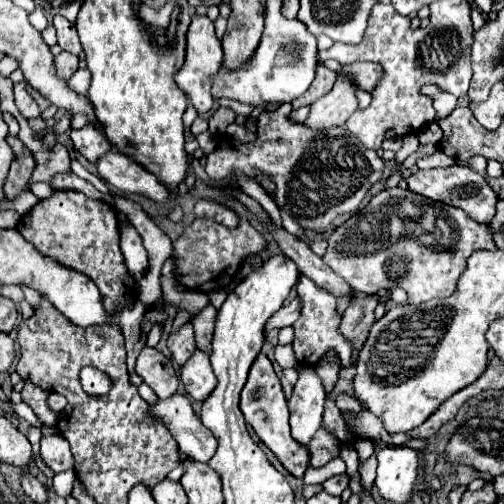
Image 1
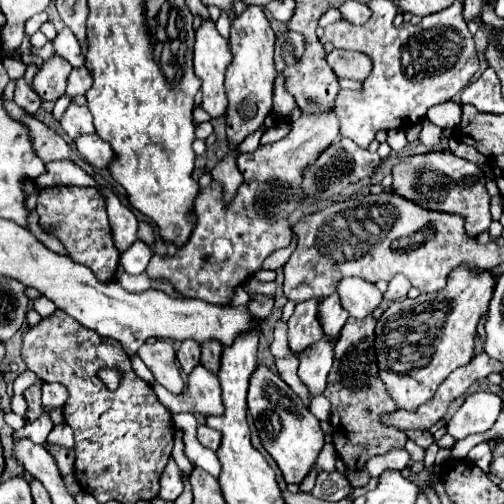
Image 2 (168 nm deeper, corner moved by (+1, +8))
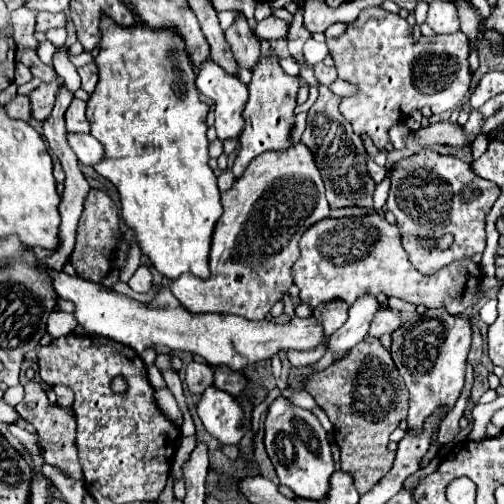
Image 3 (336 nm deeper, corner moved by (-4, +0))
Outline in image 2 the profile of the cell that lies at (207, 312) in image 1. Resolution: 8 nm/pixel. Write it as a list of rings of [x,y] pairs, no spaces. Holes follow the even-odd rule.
[[[210,340],[208,344],[202,346],[202,366],[214,374],[218,374],[218,370],[220,370],[220,356],[222,356],[222,344],[220,342]]]

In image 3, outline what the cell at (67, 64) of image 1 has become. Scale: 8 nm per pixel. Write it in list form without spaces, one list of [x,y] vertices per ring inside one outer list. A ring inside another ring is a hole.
[[[63,78],[55,80],[55,82],[43,82],[39,88],[35,88],[29,98],[31,98],[31,112],[35,120],[45,120],[55,104],[57,98],[57,88],[63,86]]]

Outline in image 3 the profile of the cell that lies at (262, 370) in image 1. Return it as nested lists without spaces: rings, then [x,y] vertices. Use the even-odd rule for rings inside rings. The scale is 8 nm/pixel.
[[[285,396],[275,398],[267,408],[265,448],[283,486],[289,486],[295,496],[323,500],[329,490],[329,476],[333,474],[335,464],[327,434],[311,410],[295,406]]]

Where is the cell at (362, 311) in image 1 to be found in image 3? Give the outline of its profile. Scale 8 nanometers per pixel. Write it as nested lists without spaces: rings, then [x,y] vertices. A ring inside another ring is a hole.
[[[365,336],[357,348],[339,362],[319,374],[311,374],[305,390],[315,398],[317,406],[325,410],[333,424],[335,442],[341,448],[341,470],[353,474],[359,494],[367,494],[393,466],[395,454],[387,450],[389,434],[407,418],[407,388],[383,348],[379,338]]]

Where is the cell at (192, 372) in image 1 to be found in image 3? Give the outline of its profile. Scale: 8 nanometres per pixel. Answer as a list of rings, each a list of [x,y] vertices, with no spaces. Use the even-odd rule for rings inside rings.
[[[209,386],[201,394],[197,414],[205,430],[223,444],[237,444],[245,434],[239,402],[215,386]]]

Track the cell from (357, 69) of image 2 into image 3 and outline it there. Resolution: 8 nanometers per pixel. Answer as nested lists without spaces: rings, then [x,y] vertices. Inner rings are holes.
[[[323,62],[315,64],[313,70],[315,70],[315,78],[317,78],[317,82],[321,82],[321,84],[327,84],[327,86],[329,86],[329,84],[333,84],[333,82],[337,80],[337,70],[325,66]]]

